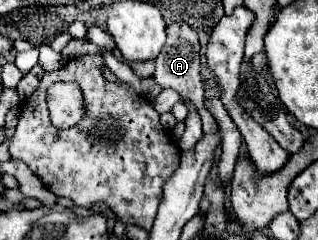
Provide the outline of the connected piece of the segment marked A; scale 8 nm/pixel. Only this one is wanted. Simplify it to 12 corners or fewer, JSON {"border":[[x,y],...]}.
{"border":[[168,26],[154,80],[192,100],[204,132],[216,130],[204,108],[198,34]]}

